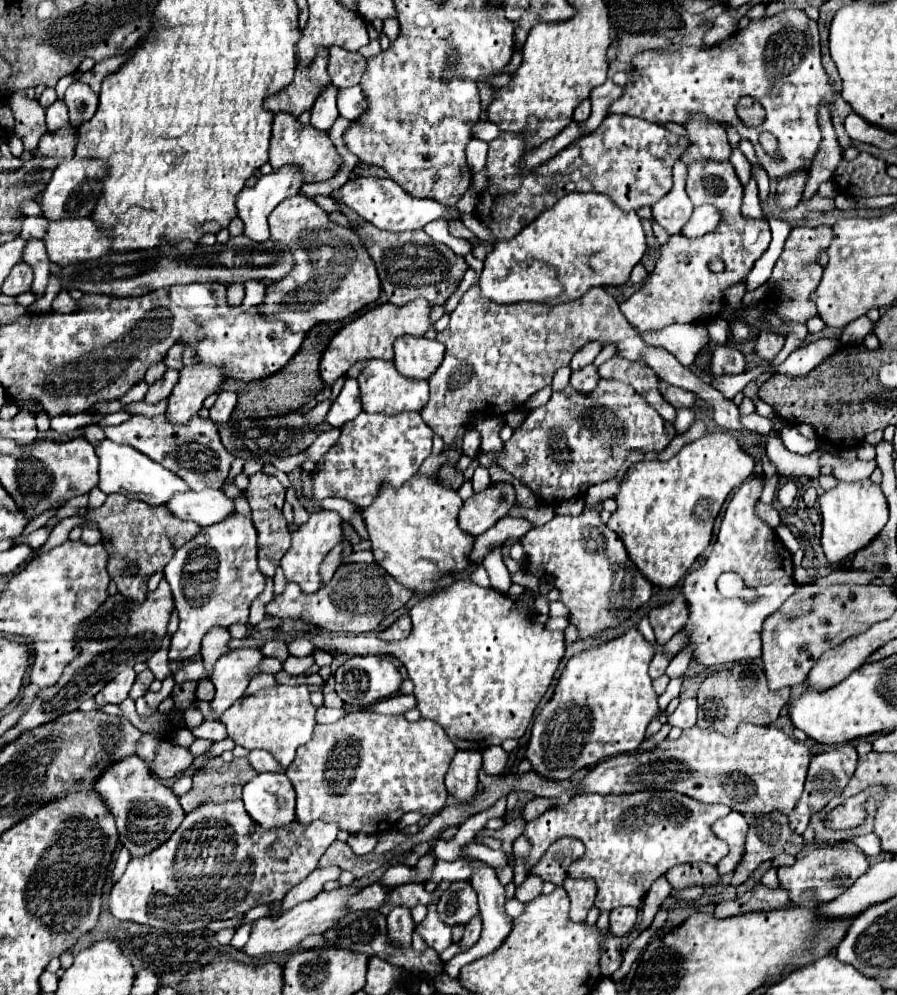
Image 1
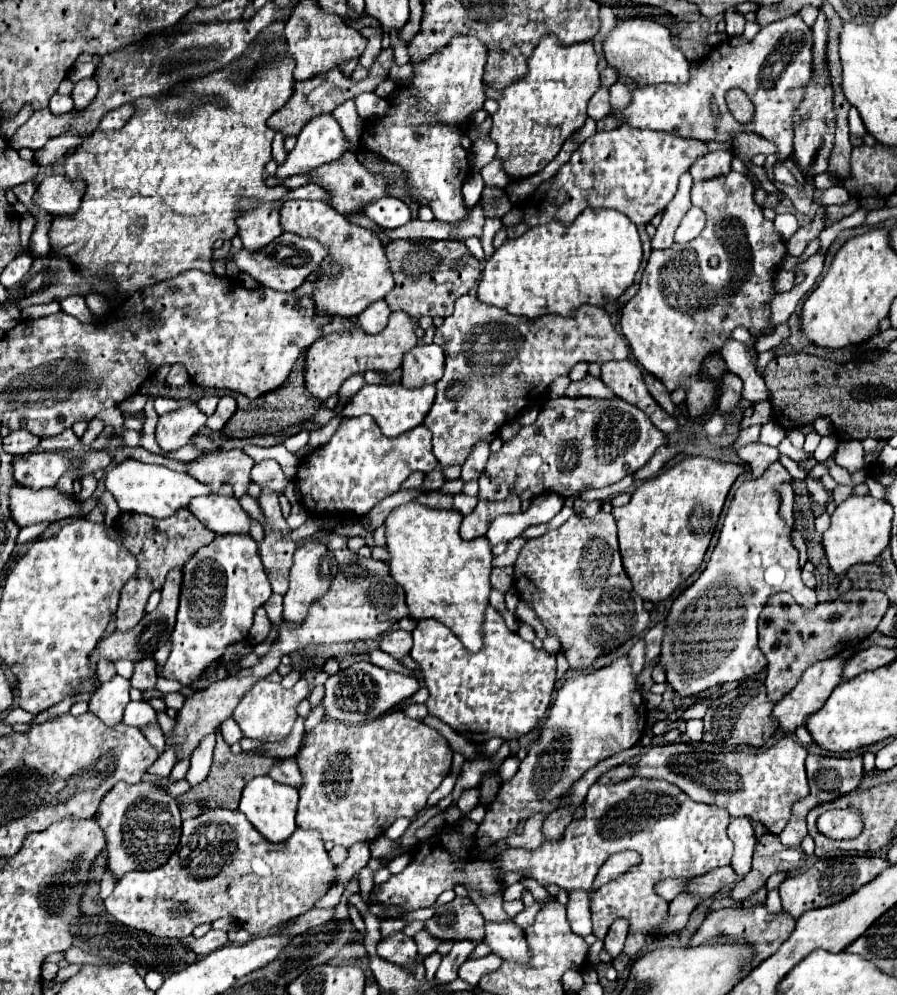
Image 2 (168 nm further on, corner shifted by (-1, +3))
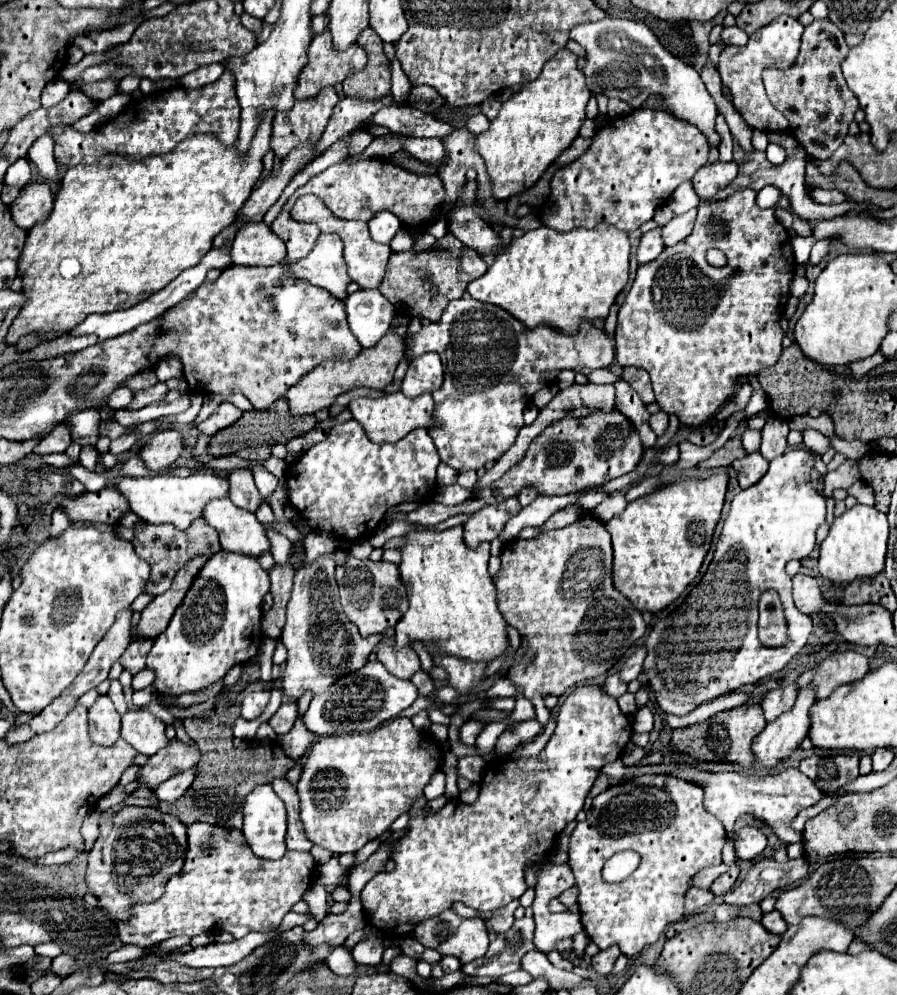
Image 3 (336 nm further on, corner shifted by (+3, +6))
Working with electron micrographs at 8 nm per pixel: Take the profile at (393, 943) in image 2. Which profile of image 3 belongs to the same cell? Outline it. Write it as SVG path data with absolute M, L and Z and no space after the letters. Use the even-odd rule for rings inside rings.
M400 954L400 956L394 958L394 962L390 964L390 972L398 974L398 976L404 976L404 978L414 978L414 976L418 976L416 964L418 964L418 962L416 962L414 958L408 958L408 956Z

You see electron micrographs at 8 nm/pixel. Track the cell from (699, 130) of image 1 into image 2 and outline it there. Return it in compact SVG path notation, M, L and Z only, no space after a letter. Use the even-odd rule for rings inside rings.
M724 149L710 151L710 153L706 153L706 155L702 155L700 159L694 161L694 165L690 167L690 175L692 175L694 181L724 175L724 173L730 171L732 159L734 159L734 155L730 151L724 151Z

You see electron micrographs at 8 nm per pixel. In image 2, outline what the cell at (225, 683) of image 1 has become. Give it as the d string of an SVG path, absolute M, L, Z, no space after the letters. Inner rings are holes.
M218 729L208 733L200 741L200 745L194 749L194 753L190 757L190 769L186 773L186 779L190 785L202 783L208 777L210 765L212 765L212 753L214 753L214 745L216 745L216 735L218 735Z

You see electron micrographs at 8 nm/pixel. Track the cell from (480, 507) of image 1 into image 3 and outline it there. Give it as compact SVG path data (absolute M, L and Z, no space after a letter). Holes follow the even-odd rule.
M508 498L504 502L486 506L470 516L464 524L464 542L468 548L476 548L480 542L492 542L506 522L522 510L518 498Z

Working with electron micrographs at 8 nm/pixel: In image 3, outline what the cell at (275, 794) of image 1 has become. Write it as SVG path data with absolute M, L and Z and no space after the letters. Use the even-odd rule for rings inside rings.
M270 784L248 794L242 832L258 858L280 860L286 854L286 808Z

